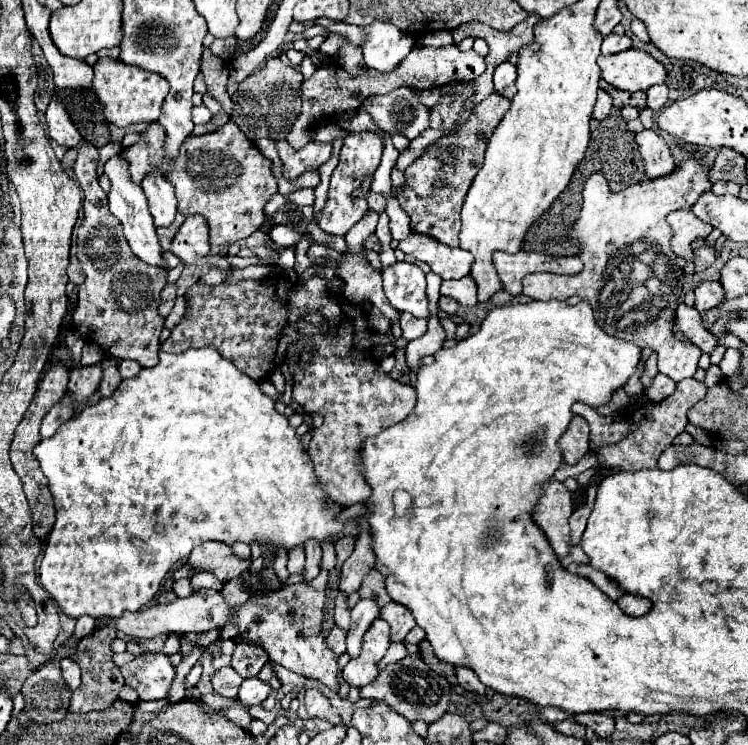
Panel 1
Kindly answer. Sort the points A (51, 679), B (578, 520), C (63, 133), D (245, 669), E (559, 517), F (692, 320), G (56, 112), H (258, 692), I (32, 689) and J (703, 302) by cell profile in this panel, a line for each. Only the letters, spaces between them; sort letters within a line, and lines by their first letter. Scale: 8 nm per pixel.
A I
B
C G
D
E
F
H
J

